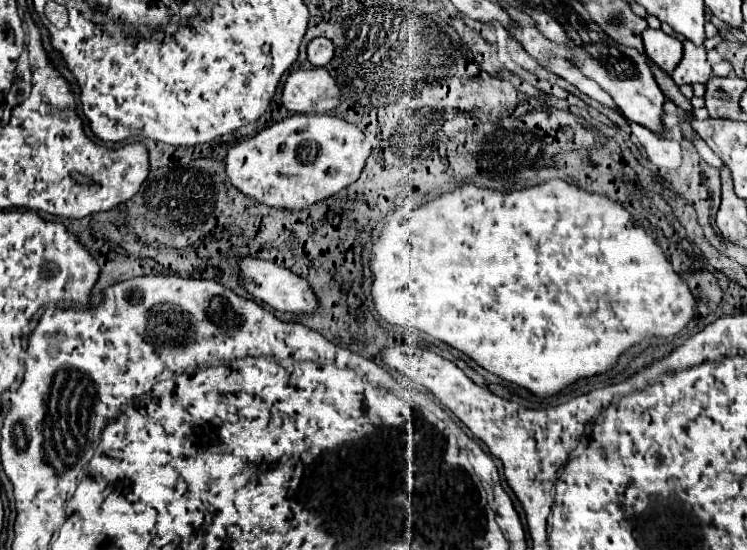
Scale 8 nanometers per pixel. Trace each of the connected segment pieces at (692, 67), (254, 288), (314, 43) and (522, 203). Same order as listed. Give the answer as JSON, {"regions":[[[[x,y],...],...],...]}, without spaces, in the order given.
{"regions":[[[[691,41],[683,43],[683,59],[671,73],[677,85],[695,85],[707,83],[711,77],[711,65],[707,61],[707,51],[703,45],[695,45]]],[[[255,257],[239,259],[237,265],[239,265],[241,287],[245,287],[245,291],[251,297],[267,303],[269,307],[273,307],[277,311],[287,311],[287,313],[315,313],[315,309],[319,307],[309,283],[305,279],[301,279],[299,275],[295,275],[293,271],[279,267],[265,259],[255,259]]],[[[317,37],[311,39],[307,45],[307,59],[311,65],[315,67],[323,67],[329,63],[329,59],[333,57],[333,43],[325,37]]],[[[549,179],[535,187],[525,187],[519,191],[495,191],[477,185],[463,185],[451,193],[443,193],[441,197],[425,205],[403,205],[393,211],[393,215],[389,215],[387,223],[383,225],[377,241],[373,243],[369,263],[373,273],[371,301],[375,305],[375,311],[387,323],[423,331],[459,349],[489,373],[515,383],[537,397],[551,397],[579,379],[611,371],[617,365],[617,359],[629,347],[641,343],[647,337],[675,335],[695,317],[695,297],[689,291],[687,283],[673,269],[657,241],[633,221],[629,211],[605,195],[589,193],[563,179]]]]}

